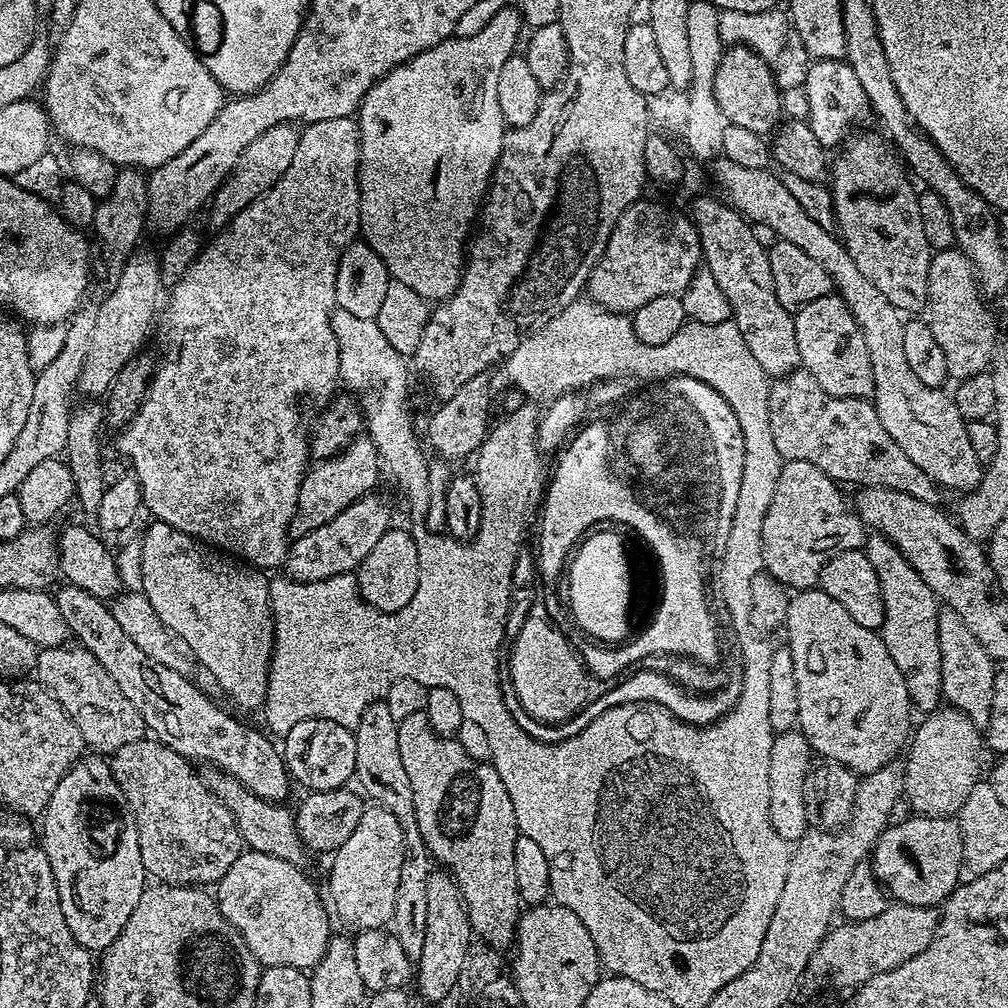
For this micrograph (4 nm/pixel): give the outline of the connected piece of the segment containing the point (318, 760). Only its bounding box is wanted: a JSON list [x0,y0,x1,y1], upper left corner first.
[282,720,356,792]

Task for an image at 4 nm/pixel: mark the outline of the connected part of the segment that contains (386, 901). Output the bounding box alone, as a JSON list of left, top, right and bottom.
[328,807,405,932]

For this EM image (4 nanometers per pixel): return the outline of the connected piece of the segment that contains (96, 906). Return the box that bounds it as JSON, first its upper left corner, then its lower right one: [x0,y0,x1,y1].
[42,754,146,954]

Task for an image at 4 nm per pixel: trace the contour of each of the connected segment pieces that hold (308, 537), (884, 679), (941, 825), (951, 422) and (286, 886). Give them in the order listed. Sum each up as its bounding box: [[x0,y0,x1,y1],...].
[[287,495,393,584],[783,590,910,774],[870,815,964,908],[847,285,983,493],[236,850,330,968]]

